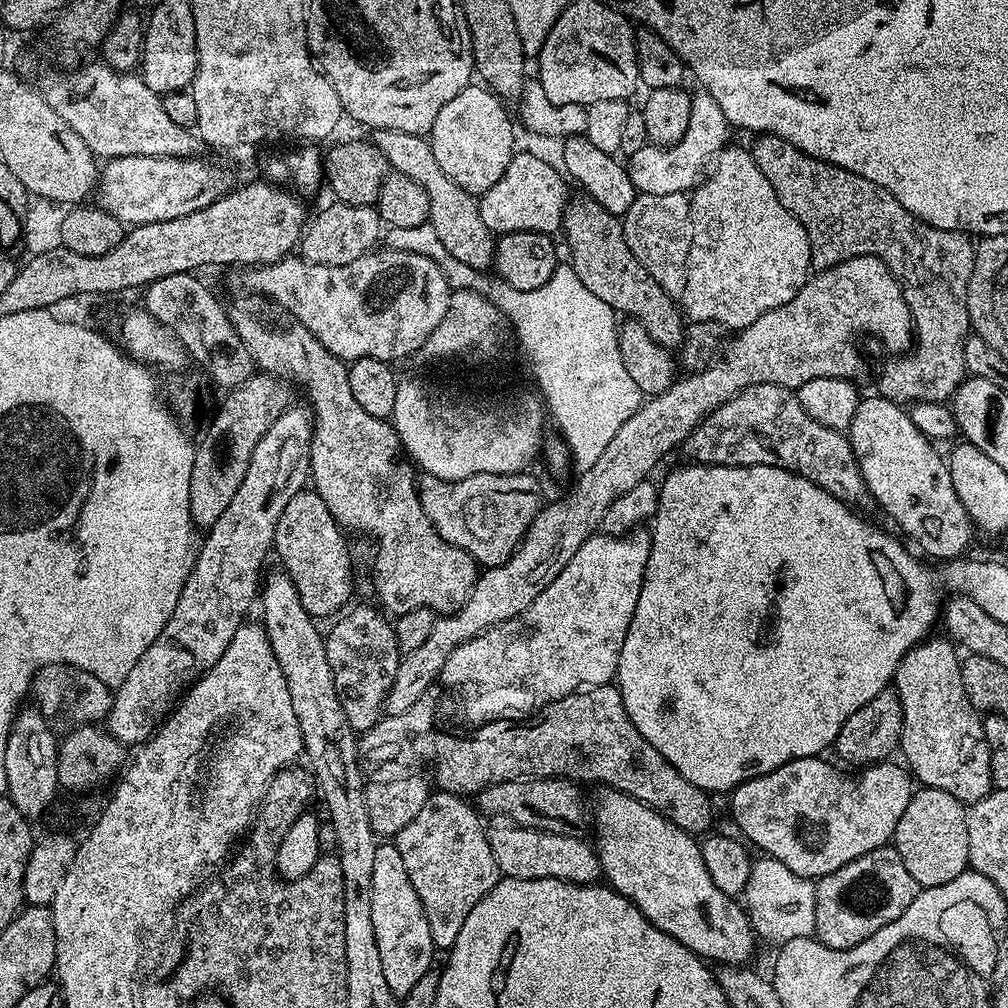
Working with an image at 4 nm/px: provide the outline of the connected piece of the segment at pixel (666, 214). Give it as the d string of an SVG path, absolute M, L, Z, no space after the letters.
M683 192L678 194L639 194L636 201L630 206L630 210L622 217L624 225L624 237L626 246L646 266L650 278L666 290L673 298L683 297L686 290L686 270L688 269L688 255L690 254L690 242L692 241L692 220L688 217L688 206L690 200Z

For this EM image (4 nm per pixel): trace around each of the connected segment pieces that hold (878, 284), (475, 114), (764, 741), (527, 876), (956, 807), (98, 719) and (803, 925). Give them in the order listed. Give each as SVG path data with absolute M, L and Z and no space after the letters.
M855 256L846 262L835 264L833 268L825 268L809 275L807 282L800 287L794 298L790 298L790 302L762 314L758 322L739 329L733 336L736 337L727 341L726 350L721 351L718 358L713 359L707 368L693 371L685 380L684 377L677 379L676 383L671 384L662 394L647 397L641 403L640 409L630 414L626 422L622 422L618 434L614 434L614 439L606 445L606 450L602 450L598 462L594 462L590 470L575 477L576 485L561 500L556 500L553 504L545 503L541 507L540 513L534 518L534 522L530 522L526 534L516 547L516 553L505 564L484 568L477 575L475 586L459 610L451 614L437 615L425 644L418 646L418 650L403 653L398 674L384 700L383 711L387 715L402 714L409 706L414 706L414 702L418 702L418 698L429 691L428 687L434 682L437 683L446 658L450 658L452 651L462 642L472 640L486 629L522 614L530 606L530 602L534 602L534 598L538 598L538 594L542 594L542 590L546 590L546 586L550 586L550 582L554 582L554 578L562 574L566 562L570 562L570 558L578 554L578 546L582 546L582 542L586 542L591 536L597 535L610 502L626 494L626 490L638 486L638 482L649 479L652 473L648 472L655 470L656 463L667 452L672 452L675 448L677 451L688 435L704 421L704 417L710 415L718 406L755 384L773 384L798 390L814 378L855 381L856 375L864 368L864 360L856 349L856 336L873 336L874 339L881 340L892 354L907 352L914 339L910 306L906 306L900 284L892 271L876 256Z
M476 87L462 89L446 102L446 106L442 106L442 110L438 110L430 143L438 166L442 166L442 174L447 174L450 182L458 182L462 190L479 198L494 186L494 182L498 182L498 178L502 178L502 174L506 174L506 166L510 166L517 145L512 133L512 120L504 109L507 108L505 101L489 92L487 87Z
M688 462L685 465L685 468L674 469L664 481L659 481L658 484L660 497L655 517L650 524L652 534L650 558L646 562L642 590L638 594L638 606L634 606L634 618L630 618L630 630L626 630L626 642L622 642L622 654L618 658L614 683L620 689L622 702L626 706L626 714L630 718L630 722L634 722L638 734L642 734L642 738L646 738L646 742L650 742L650 746L654 746L654 750L658 750L658 754L662 754L662 758L666 758L666 762L670 762L670 766L674 766L674 770L678 770L678 774L682 774L682 778L694 782L694 786L698 786L709 794L717 794L716 792L728 794L747 780L770 774L772 771L778 770L780 766L793 762L794 759L819 757L826 753L824 751L827 748L829 751L836 743L838 730L842 730L842 726L846 726L846 718L850 718L850 714L854 714L854 710L862 710L862 706L866 706L866 702L870 702L870 698L874 698L874 694L885 691L893 683L898 662L902 662L905 654L931 633L928 631L932 628L932 619L935 616L937 619L938 616L938 608L932 605L936 600L936 592L932 589L931 574L924 572L923 566L916 564L915 558L890 533L875 528L868 518L857 514L848 505L831 496L824 488L819 488L814 482L810 482L790 470L782 470L765 464L751 464L741 468L695 462Z
M500 826L504 828L491 829L488 832L488 841L490 842L490 850L494 850L494 862L498 862L501 873L505 877L511 878L516 882L567 882L569 884L587 884L589 886L595 885L597 879L601 879L602 873L600 871L600 860L596 856L596 849L587 839L579 840L578 838L570 838L562 834L554 834L553 832L539 832L536 828L517 828L515 826Z
M917 787L898 820L894 847L902 858L902 866L906 866L923 889L950 882L969 867L970 834L966 806L954 798L954 794L946 794L946 790Z
M47 664L42 666L32 679L30 689L34 706L46 718L53 730L71 730L84 724L99 725L107 721L108 711L112 708L113 689L104 684L94 674L69 664Z
M761 855L753 859L750 882L742 893L742 907L748 913L752 931L761 941L773 946L806 938L816 931L816 885L811 879L799 877L774 857Z

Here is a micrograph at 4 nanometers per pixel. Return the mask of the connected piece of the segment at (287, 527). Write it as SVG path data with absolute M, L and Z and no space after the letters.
M315 490L294 494L286 510L282 510L282 518L278 518L275 555L280 555L283 571L287 572L290 582L294 582L302 606L306 606L313 618L335 617L352 596L352 556L343 535L334 514L330 514L326 502L322 502Z

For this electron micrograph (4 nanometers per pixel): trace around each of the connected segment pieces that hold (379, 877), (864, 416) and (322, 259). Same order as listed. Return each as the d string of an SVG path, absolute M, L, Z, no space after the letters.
M377 843L374 850L374 938L378 938L378 955L382 957L382 974L386 974L386 986L397 998L410 994L418 978L432 967L434 949L430 938L430 922L422 910L422 902L414 891L402 854L398 854L395 843Z
M879 394L865 395L861 399L858 410L854 410L854 418L846 430L850 446L854 450L854 458L862 470L862 478L876 500L876 508L884 511L894 523L900 524L904 532L928 556L939 558L960 558L965 555L968 543L972 540L974 525L966 514L966 506L958 498L954 490L954 482L950 478L945 457L935 443L914 426L907 411L893 400L887 400Z
M331 202L316 217L307 221L304 234L300 237L298 252L303 259L322 266L346 266L354 258L362 258L377 247L376 239L381 239L380 216L373 206L350 206Z

